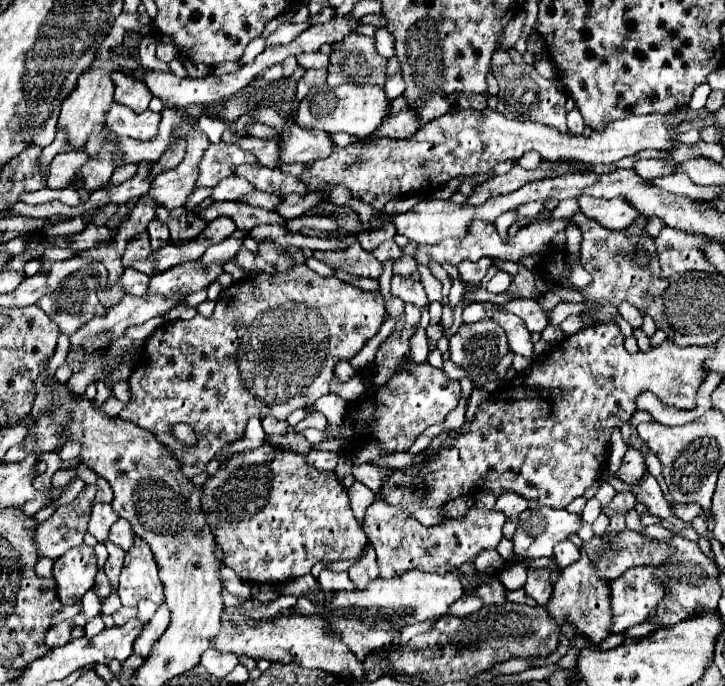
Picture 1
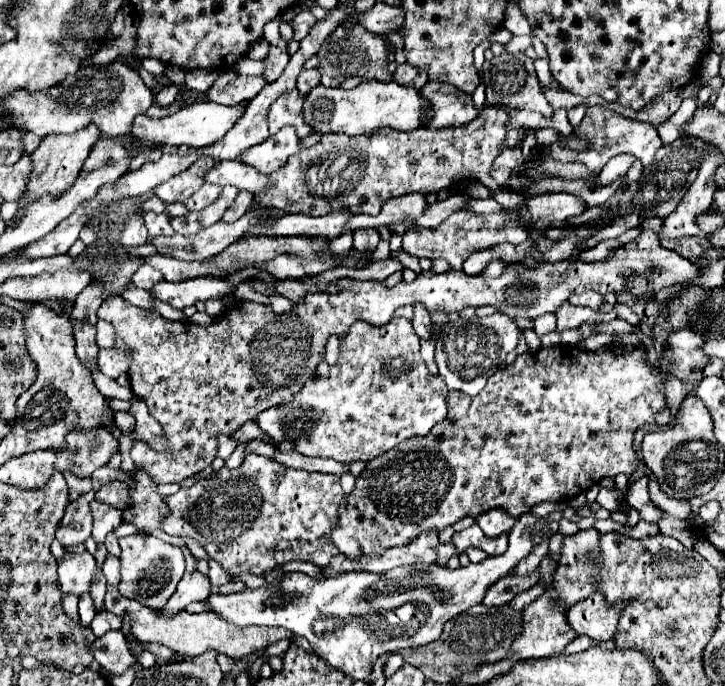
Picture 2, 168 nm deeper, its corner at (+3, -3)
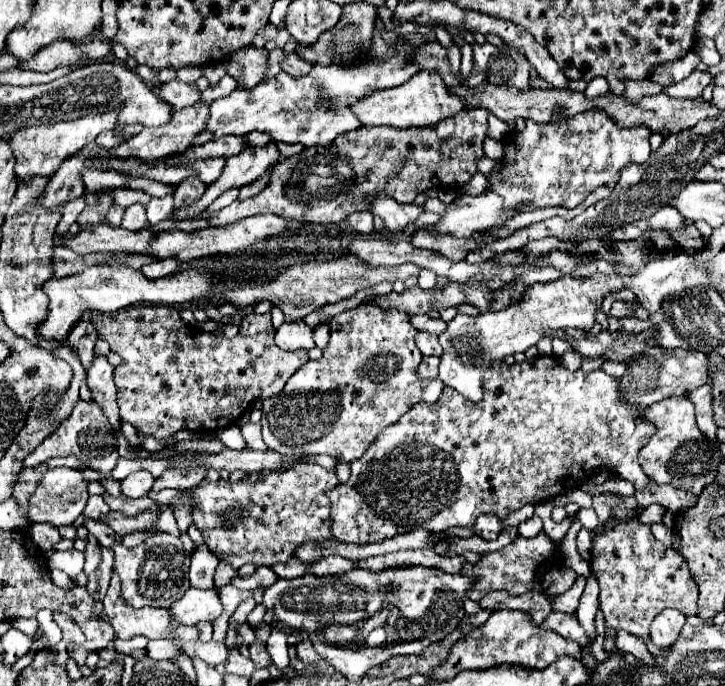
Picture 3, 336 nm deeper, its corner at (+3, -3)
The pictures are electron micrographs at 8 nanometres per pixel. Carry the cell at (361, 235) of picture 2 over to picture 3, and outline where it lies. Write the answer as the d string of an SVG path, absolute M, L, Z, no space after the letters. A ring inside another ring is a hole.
M370 212L350 214L350 216L348 216L348 222L350 222L350 226L352 226L356 232L362 232L362 234L370 234L370 232L374 230L372 214L370 214Z

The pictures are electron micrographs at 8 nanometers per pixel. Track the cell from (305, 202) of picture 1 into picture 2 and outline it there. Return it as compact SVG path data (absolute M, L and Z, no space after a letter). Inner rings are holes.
M254 208L254 210L246 212L234 224L216 222L214 226L208 226L192 236L180 236L180 234L156 236L156 238L148 238L148 242L154 244L158 254L162 254L162 256L172 256L178 260L188 260L188 262L206 260L210 256L220 254L232 242L242 238L244 232L248 230L248 226L256 226L256 222L262 222L262 220L264 220L262 210Z

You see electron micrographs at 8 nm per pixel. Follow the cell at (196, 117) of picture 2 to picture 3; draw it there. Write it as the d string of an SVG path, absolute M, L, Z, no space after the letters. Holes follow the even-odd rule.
M376 26L376 30L372 32L372 50L368 50L368 62L364 62L364 66L352 66L352 70L344 70L344 66L312 66L312 70L304 78L292 78L290 74L280 72L276 78L268 82L260 82L250 90L234 90L230 96L224 96L210 104L210 120L206 128L212 130L216 138L226 134L242 136L242 134L260 130L260 132L268 132L274 140L282 140L288 144L302 142L304 146L332 146L332 142L340 134L346 134L348 130L356 130L362 126L362 122L350 110L352 104L356 104L360 98L376 90L400 86L420 70L418 64L414 62L414 54L416 54L416 46L412 46L404 38L400 38L396 46L388 46Z

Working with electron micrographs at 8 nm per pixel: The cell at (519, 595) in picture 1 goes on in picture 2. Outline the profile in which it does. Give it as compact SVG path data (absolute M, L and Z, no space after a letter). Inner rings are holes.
M538 568L530 576L504 576L496 584L490 586L490 590L486 592L482 604L484 606L502 606L502 604L508 604L508 602L512 602L512 598L516 594L530 589L539 580L540 572L538 572Z

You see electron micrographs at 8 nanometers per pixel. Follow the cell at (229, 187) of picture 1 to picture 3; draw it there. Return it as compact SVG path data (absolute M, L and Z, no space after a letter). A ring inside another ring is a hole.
M184 178L184 182L180 182L174 190L174 206L196 202L204 194L204 190L206 186L204 182L200 182L200 178Z

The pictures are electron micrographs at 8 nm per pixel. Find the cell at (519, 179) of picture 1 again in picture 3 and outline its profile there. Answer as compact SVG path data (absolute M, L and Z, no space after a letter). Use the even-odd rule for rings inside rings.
M376 194L376 198L372 198L372 202L368 202L370 212L378 214L386 228L390 232L398 232L404 230L404 226L408 226L410 222L414 222L420 216L420 206L416 204L400 204L392 198L388 198L386 194Z

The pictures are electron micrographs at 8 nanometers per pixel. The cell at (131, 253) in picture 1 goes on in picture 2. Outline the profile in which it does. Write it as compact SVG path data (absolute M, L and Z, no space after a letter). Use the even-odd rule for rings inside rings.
M140 214L128 218L124 222L124 230L120 234L120 244L124 248L134 248L134 246L142 246L148 242L148 232L144 230L144 220Z

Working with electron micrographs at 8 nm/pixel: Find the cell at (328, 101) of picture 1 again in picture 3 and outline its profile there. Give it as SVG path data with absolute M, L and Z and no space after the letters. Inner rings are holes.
M420 70L416 76L412 76L406 84L390 88L390 90L378 90L372 96L362 98L352 106L352 112L364 122L364 126L392 126L392 128L432 128L444 118L450 118L452 114L458 114L464 108L464 100L456 98L440 74L434 70Z

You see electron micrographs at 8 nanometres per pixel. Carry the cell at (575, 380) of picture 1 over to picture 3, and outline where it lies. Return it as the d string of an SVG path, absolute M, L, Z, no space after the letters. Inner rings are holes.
M538 356L538 358L534 358L534 362L526 360L522 364L512 364L512 366L506 366L504 362L494 362L487 369L483 381L485 382L484 397L480 402L468 402L464 396L456 394L456 390L442 390L436 404L428 406L426 402L422 402L420 406L414 406L414 410L408 410L408 414L404 414L400 418L400 422L396 422L396 424L388 426L388 430L380 432L380 438L376 438L376 442L372 442L372 448L368 448L364 452L364 458L358 458L356 462L352 462L352 474L350 474L348 482L338 484L334 490L328 490L332 534L336 536L336 540L366 544L366 542L386 540L386 538L392 538L396 534L406 534L408 530L414 530L414 528L424 528L428 532L442 532L442 530L452 528L452 526L472 528L480 514L496 514L500 520L504 520L508 514L522 508L524 504L546 502L546 500L552 500L556 494L566 494L572 488L578 488L586 480L586 476L592 476L602 466L606 466L610 472L618 474L622 480L632 482L636 486L636 490L644 488L650 482L650 478L638 466L638 448L644 446L644 442L654 434L654 426L650 422L646 422L644 418L638 418L636 406L624 404L620 390L618 390L618 384L616 384L616 378L608 376L606 372L588 372L588 374L584 374L582 370L570 372L562 366L562 362L558 358Z

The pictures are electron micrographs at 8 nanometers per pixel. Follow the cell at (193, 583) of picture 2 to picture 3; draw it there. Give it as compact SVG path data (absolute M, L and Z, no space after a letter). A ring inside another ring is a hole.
M206 544L198 546L192 554L192 564L190 564L190 584L194 588L206 590L206 588L214 588L214 570L218 566L218 558L216 554L212 554L212 550L208 550Z

